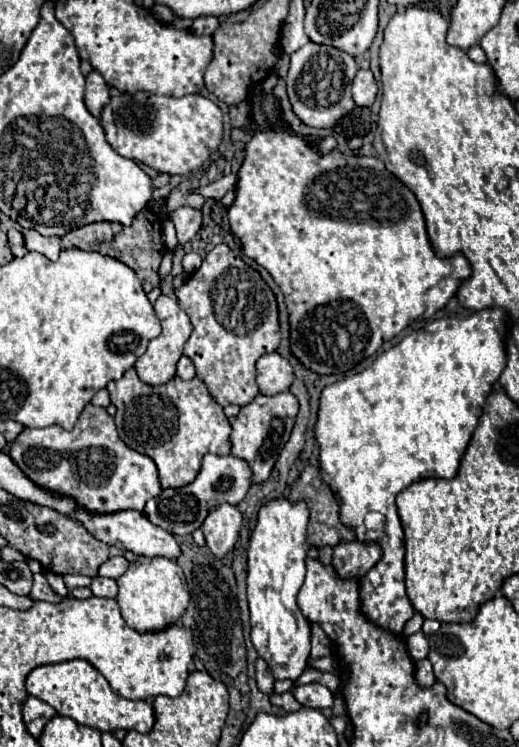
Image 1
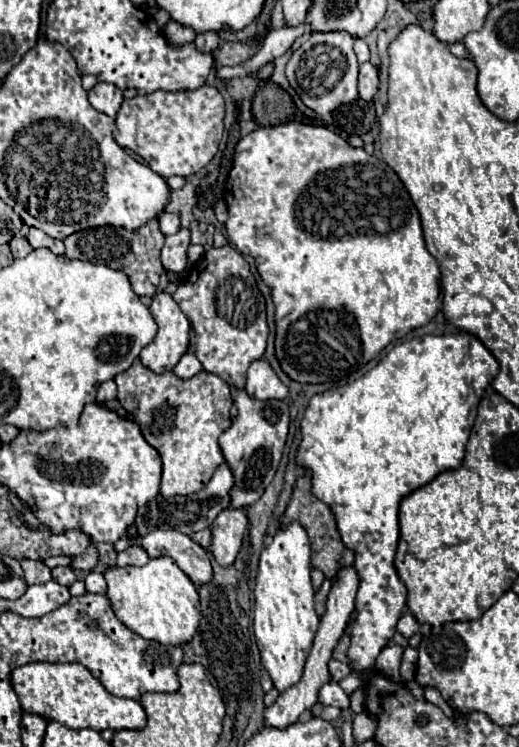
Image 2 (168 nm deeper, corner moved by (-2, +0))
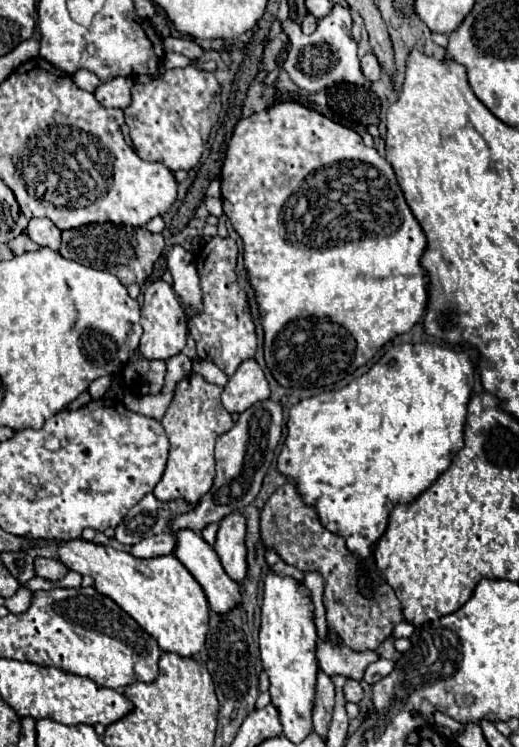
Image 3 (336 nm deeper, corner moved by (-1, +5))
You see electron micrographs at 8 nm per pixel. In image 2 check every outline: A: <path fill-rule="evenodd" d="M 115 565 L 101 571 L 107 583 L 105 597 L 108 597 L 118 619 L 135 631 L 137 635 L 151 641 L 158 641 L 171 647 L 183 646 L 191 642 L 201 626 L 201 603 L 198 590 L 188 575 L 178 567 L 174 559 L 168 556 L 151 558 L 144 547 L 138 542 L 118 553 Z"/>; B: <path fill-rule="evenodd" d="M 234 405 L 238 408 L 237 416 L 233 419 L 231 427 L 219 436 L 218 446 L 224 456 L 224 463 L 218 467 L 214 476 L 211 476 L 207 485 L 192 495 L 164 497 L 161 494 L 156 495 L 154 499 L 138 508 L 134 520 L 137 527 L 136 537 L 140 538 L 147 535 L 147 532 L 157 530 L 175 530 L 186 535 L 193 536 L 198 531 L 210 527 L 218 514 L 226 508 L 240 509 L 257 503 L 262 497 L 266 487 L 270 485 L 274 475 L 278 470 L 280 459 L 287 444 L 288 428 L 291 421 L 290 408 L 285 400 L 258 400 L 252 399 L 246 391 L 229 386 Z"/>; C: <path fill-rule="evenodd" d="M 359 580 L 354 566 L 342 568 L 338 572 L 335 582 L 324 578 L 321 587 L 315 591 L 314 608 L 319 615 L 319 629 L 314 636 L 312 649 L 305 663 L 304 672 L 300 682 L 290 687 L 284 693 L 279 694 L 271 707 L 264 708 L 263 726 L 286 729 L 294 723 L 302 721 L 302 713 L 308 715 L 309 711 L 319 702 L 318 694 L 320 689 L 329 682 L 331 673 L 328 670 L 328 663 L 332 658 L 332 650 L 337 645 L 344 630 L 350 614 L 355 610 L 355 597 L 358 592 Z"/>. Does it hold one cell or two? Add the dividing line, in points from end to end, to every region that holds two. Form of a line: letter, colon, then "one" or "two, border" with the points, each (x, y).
A: two, border (151, 559), (142, 565), (115, 565)
B: two, border (225, 461), (233, 477), (233, 484), (228, 492), (229, 507)
C: two, border (333, 582), (325, 600), (325, 611), (319, 618)

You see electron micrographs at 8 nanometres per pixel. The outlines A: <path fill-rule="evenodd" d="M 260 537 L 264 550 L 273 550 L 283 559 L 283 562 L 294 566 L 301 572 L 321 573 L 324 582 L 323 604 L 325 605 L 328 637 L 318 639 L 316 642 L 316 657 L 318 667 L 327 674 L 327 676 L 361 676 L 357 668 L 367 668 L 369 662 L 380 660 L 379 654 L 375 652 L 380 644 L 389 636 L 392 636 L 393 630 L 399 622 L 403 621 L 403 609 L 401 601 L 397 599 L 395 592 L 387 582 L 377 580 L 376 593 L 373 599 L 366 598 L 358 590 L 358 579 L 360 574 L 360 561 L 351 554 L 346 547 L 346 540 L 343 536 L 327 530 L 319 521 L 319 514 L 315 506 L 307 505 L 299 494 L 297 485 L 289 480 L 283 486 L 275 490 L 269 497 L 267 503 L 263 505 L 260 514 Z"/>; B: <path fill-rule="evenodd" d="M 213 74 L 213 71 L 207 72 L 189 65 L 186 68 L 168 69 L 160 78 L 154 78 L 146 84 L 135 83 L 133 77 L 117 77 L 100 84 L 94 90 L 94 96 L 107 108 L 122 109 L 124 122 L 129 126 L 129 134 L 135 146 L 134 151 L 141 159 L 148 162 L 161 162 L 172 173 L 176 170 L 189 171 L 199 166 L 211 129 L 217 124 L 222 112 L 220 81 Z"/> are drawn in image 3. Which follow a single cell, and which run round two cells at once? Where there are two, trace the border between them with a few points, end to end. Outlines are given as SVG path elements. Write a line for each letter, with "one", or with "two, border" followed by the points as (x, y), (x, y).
A: two, border (331, 634), (354, 652), (363, 652), (367, 649), (374, 651)
B: two, border (134, 82), (129, 91), (130, 101), (122, 109)

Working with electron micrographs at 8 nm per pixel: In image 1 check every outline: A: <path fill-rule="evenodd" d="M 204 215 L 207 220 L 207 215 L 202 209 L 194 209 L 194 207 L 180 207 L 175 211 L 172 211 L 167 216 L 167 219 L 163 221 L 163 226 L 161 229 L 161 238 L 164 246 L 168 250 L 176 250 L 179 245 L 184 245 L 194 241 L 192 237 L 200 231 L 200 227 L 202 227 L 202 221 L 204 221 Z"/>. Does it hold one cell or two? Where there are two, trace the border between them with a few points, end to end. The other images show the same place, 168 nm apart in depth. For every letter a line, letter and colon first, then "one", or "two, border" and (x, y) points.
A: two, border (166, 219), (172, 223), (179, 244)

